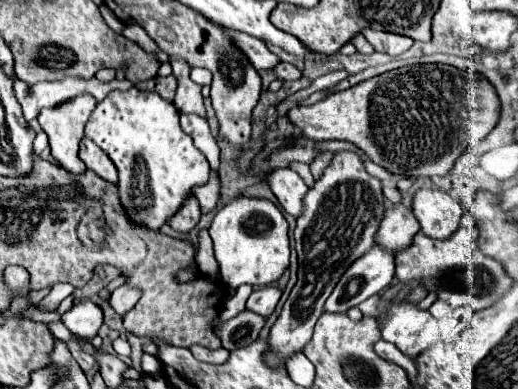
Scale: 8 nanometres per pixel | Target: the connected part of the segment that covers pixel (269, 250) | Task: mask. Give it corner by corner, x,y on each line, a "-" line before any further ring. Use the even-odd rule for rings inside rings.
239,196
231,200
225,208
221,208
213,218
209,236
213,238
215,260
219,264
219,274
223,282
231,288
239,288
243,284
267,286
277,282
281,274
289,268
287,230
289,224
283,212
269,200

